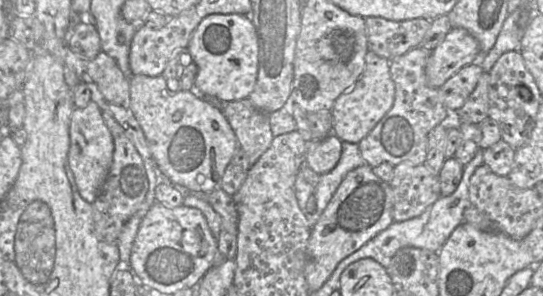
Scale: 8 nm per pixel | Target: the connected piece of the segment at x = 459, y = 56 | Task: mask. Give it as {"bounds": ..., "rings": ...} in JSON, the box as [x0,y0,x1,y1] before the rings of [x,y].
{"bounds":[425,28,481,88],"rings":[[[451,28],[442,42],[430,52],[425,76],[427,84],[440,88],[461,68],[481,58],[477,40],[464,28]]]}

